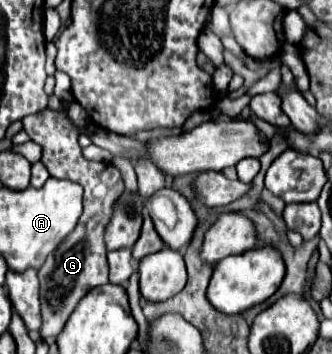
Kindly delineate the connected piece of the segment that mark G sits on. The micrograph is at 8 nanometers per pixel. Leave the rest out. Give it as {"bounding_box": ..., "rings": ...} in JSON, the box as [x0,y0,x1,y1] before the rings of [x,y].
{"bounding_box":[23,110,125,336],"rings":[[[49,110],[31,114],[23,118],[23,128],[27,130],[29,138],[43,148],[41,162],[47,166],[49,174],[53,178],[65,178],[73,180],[83,186],[83,214],[71,234],[63,238],[63,242],[57,246],[57,250],[47,256],[45,264],[39,268],[37,276],[41,282],[41,336],[57,336],[79,300],[95,286],[107,284],[109,268],[107,268],[107,248],[103,242],[105,226],[111,218],[111,206],[115,198],[125,190],[119,170],[113,164],[101,164],[101,162],[89,162],[81,154],[81,146],[77,142],[79,128],[69,120],[65,110]]]}

